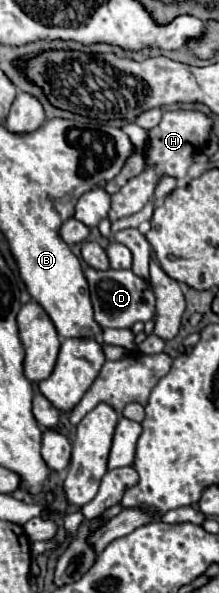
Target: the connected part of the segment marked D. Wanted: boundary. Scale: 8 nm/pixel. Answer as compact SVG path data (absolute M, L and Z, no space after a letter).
M86 268L84 272L90 284L90 298L94 306L94 318L102 328L132 328L134 322L148 322L154 316L154 292L150 284L138 278L132 270L94 270Z

